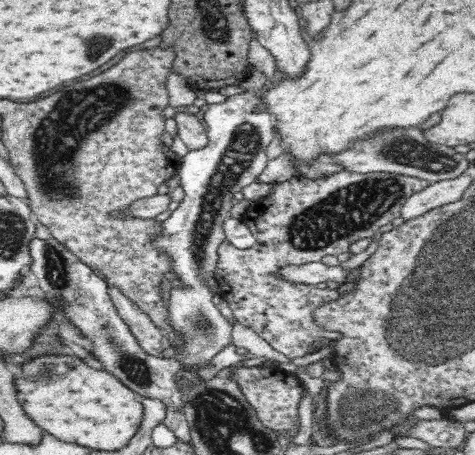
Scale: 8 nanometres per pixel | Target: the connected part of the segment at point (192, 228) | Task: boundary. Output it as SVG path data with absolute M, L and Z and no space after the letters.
M245 90L244 92L240 94L236 94L233 96L229 96L224 100L224 102L221 103L215 103L208 105L208 110L204 112L203 119L204 124L206 124L207 127L207 135L208 135L208 144L204 146L204 148L200 148L200 150L192 150L189 151L185 156L181 158L180 166L177 170L177 175L179 176L180 180L180 186L183 187L185 196L181 200L179 207L175 209L172 214L169 216L168 219L166 219L164 222L162 222L162 232L159 234L154 234L154 245L158 247L158 251L162 253L166 253L168 257L172 258L172 267L174 267L173 272L175 272L178 276L178 280L181 280L186 284L186 289L180 289L180 288L172 288L170 290L170 304L168 304L168 311L169 311L169 323L172 325L172 329L176 329L178 333L180 333L181 340L183 340L183 344L180 347L175 347L172 349L172 347L167 345L167 348L165 349L165 356L164 357L174 357L174 359L178 359L180 363L184 364L183 368L186 368L186 366L204 366L208 362L210 362L211 358L216 356L223 348L226 346L233 344L233 337L232 334L232 327L231 324L220 314L218 311L218 308L214 306L212 299L214 294L214 291L211 291L210 288L207 287L206 281L207 278L210 277L210 275L215 276L215 268L217 263L217 258L219 257L218 249L221 242L225 241L225 234L223 231L223 224L224 221L227 218L230 218L230 208L232 205L230 202L232 202L232 198L234 198L234 194L236 192L240 191L245 186L248 186L248 184L252 184L252 182L256 182L256 178L258 178L258 174L260 174L264 168L266 168L267 165L267 158L264 156L265 148L272 142L272 139L274 138L274 126L276 124L276 120L272 118L272 113L268 113L268 111L256 111L258 110L258 104L262 102L262 97L258 96L258 94L254 93L250 90Z

